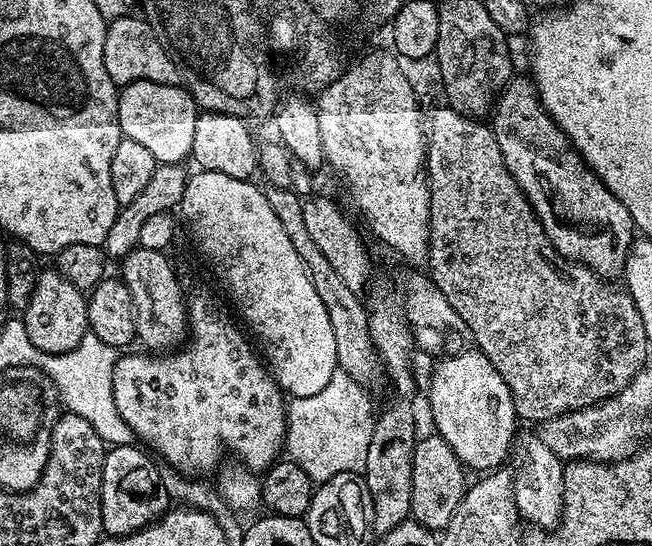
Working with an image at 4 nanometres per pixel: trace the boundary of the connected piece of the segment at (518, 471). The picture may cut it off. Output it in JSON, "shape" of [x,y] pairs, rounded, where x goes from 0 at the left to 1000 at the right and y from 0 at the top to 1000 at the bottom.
{"shape":[[[799,789],[790,800],[788,811],[782,822],[782,863],[785,868],[785,896],[791,914],[791,936],[798,940],[805,954],[810,952],[816,963],[840,963],[834,960],[851,962],[859,951],[859,940],[865,934],[865,853],[867,844],[859,841],[837,810],[828,806],[827,797]]]}

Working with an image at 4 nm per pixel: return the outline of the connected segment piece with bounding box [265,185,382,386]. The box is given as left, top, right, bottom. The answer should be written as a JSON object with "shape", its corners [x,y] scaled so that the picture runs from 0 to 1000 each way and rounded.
{"shape":[[[413,339],[406,352],[410,368],[420,383],[420,392],[425,392],[426,403],[433,407],[439,429],[445,434],[445,443],[449,445],[451,458],[456,460],[465,485],[469,487],[472,505],[483,531],[488,533],[488,546],[500,560],[500,575],[505,577],[506,593],[511,599],[517,672],[537,685],[549,701],[569,707],[581,689],[584,694],[586,668],[583,652],[577,647],[577,636],[572,634],[567,619],[566,570],[560,551],[554,548],[551,537],[540,533],[537,524],[526,516],[525,509],[514,500],[512,487],[502,478],[494,458],[483,449],[482,436],[477,434],[475,421],[469,416],[466,372],[462,359],[446,344],[417,339]]]}

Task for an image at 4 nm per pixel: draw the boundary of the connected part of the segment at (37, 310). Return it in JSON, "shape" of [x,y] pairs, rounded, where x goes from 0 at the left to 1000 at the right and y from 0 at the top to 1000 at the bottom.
{"shape":[[[84,495],[63,496],[55,509],[52,538],[46,546],[46,560],[34,575],[40,612],[46,612],[46,626],[58,634],[58,641],[71,641],[77,648],[95,648],[101,641],[110,641],[126,626],[126,619],[137,614],[135,606],[135,553],[130,537],[113,524],[113,516],[101,516],[95,502]]]}

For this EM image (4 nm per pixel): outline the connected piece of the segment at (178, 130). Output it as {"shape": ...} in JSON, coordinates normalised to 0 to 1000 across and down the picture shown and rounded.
{"shape":[[[213,147],[192,154],[181,168],[181,223],[192,256],[204,256],[236,282],[241,300],[275,300],[294,282],[301,181],[276,154],[244,154]]]}

